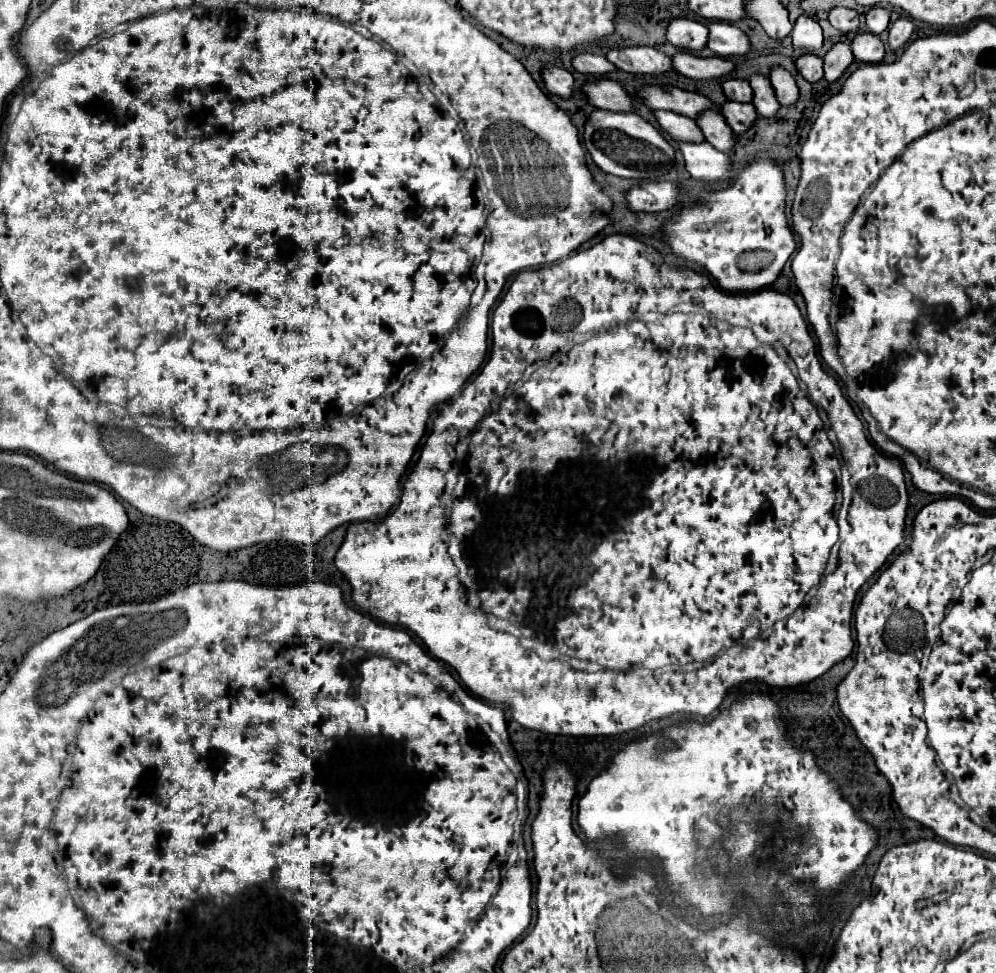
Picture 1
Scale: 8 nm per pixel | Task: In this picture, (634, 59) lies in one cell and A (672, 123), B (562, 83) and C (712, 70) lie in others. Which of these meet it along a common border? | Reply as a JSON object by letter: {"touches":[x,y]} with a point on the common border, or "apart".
{"A":"apart","B":"apart","C":{"touches":[672,64]}}

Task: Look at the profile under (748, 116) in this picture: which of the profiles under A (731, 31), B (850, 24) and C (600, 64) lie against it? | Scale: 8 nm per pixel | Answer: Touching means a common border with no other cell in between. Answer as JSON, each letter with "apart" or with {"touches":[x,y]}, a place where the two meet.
{"A":"apart","B":"apart","C":"apart"}

